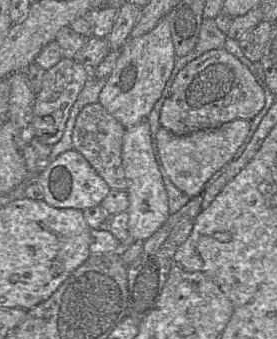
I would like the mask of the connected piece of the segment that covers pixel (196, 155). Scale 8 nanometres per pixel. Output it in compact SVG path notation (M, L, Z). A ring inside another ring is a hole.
M235 119L218 128L199 130L188 135L176 135L161 126L156 134L161 165L178 190L190 198L198 196L214 174L234 159L249 133L250 124L250 120Z

